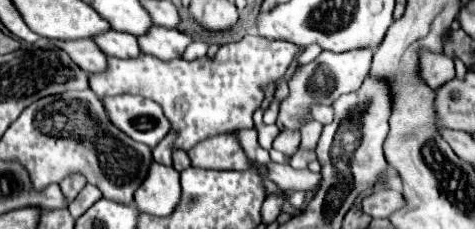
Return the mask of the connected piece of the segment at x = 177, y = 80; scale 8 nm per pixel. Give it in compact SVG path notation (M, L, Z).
M245 35L239 43L219 47L213 59L161 61L145 53L135 59L109 57L105 71L89 75L89 87L97 97L131 93L157 101L177 131L175 149L189 151L207 137L253 127L253 111L265 99L265 87L287 71L297 51L299 47L289 41Z

